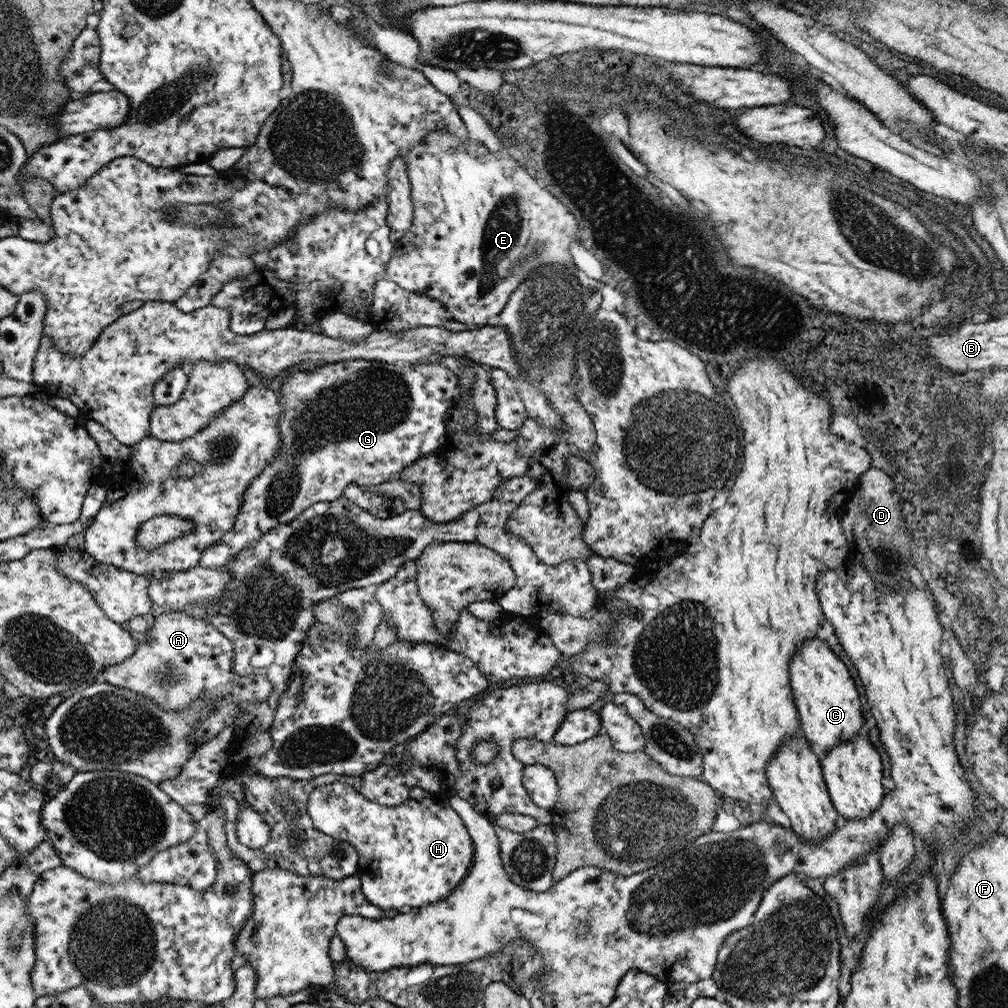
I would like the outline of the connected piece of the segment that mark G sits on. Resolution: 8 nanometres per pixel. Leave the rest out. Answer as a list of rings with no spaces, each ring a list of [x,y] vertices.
[[[438,357],[434,361],[424,360],[423,364],[394,364],[380,361],[372,361],[371,359],[352,359],[336,363],[320,364],[315,370],[299,371],[295,369],[288,375],[284,375],[279,381],[281,389],[279,389],[282,399],[281,416],[279,416],[280,444],[281,450],[276,455],[276,458],[250,483],[250,486],[244,491],[241,499],[241,507],[239,515],[236,517],[235,525],[230,532],[212,546],[208,546],[202,551],[202,556],[199,560],[199,566],[209,569],[222,568],[229,564],[231,560],[235,560],[243,551],[248,550],[248,547],[256,542],[266,530],[272,530],[280,524],[288,524],[295,518],[298,518],[307,508],[310,508],[317,502],[330,502],[343,496],[346,487],[352,483],[364,486],[376,486],[382,482],[388,482],[396,478],[404,468],[412,464],[418,458],[431,454],[446,443],[447,429],[444,418],[447,415],[447,410],[453,405],[453,399],[459,393],[459,379],[452,373],[446,365],[440,365]]]

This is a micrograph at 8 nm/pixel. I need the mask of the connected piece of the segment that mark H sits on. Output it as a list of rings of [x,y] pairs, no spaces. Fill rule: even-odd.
[[[334,782],[312,791],[308,814],[318,830],[356,849],[362,892],[368,902],[382,911],[412,910],[443,901],[463,881],[473,863],[472,839],[462,818],[452,810],[450,798],[429,793],[420,786],[412,786],[408,801],[388,807],[371,802],[348,784]]]

